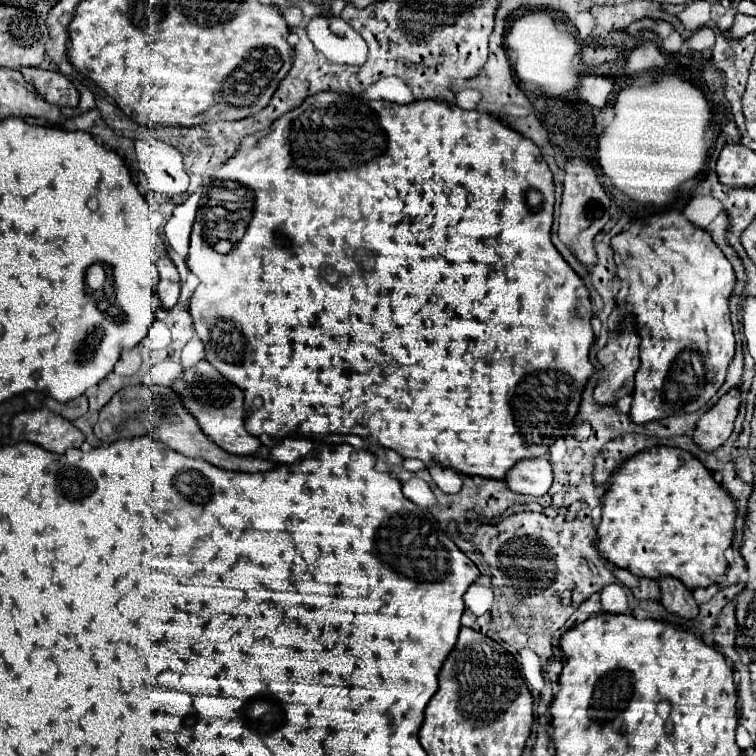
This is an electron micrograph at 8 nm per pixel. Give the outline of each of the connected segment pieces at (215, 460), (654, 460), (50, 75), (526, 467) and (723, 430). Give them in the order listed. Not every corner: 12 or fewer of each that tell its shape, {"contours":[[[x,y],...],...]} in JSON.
{"contours":[[[127,386],[101,410],[103,444],[151,436],[223,470],[271,462],[211,444],[169,386]],[[679,448],[611,474],[595,548],[689,590],[727,570],[735,504]],[[21,68],[37,94],[59,108],[75,108],[79,92],[63,74]],[[549,456],[519,460],[505,478],[511,492],[543,496]],[[739,390],[697,420],[693,442],[719,448],[733,432]]]}

